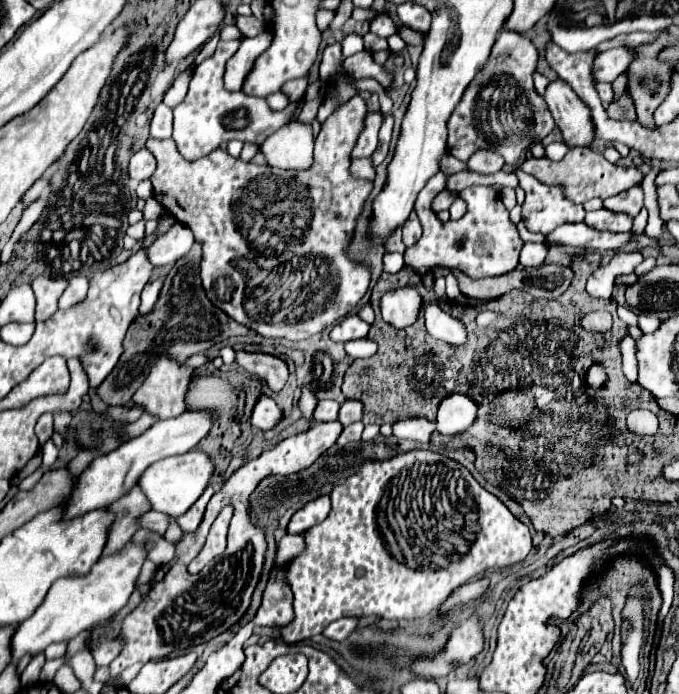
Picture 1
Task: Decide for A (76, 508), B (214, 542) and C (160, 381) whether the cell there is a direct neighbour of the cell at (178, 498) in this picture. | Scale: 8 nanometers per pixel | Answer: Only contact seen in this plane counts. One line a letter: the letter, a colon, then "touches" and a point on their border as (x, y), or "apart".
A: touches (162, 459)
B: apart
C: apart

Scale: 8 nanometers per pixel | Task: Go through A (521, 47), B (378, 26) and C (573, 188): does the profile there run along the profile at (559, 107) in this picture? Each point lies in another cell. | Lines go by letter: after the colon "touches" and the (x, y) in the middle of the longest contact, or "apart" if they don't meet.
A: touches (546, 105)
B: apart
C: touches (579, 148)

